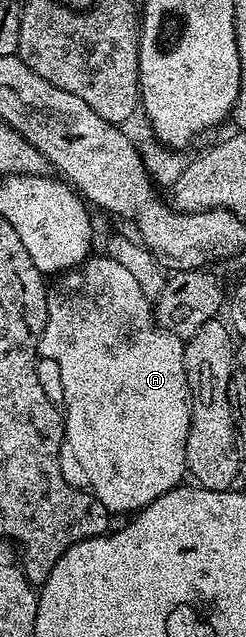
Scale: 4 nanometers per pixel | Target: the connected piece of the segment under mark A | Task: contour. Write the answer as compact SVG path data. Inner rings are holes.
M91 256L82 262L75 270L67 270L65 274L55 277L52 285L46 291L48 300L48 320L38 339L37 353L42 354L50 362L58 365L58 382L62 385L61 405L64 407L64 421L66 424L65 445L68 454L78 461L82 474L87 478L88 489L95 498L104 504L104 508L110 510L111 515L137 512L144 509L152 500L164 496L164 492L175 490L177 486L183 485L187 477L186 468L186 441L188 440L188 428L190 427L190 385L186 379L186 365L184 364L184 342L175 334L169 334L154 321L154 312L151 299L144 296L140 284L125 270L116 260L108 256Z

